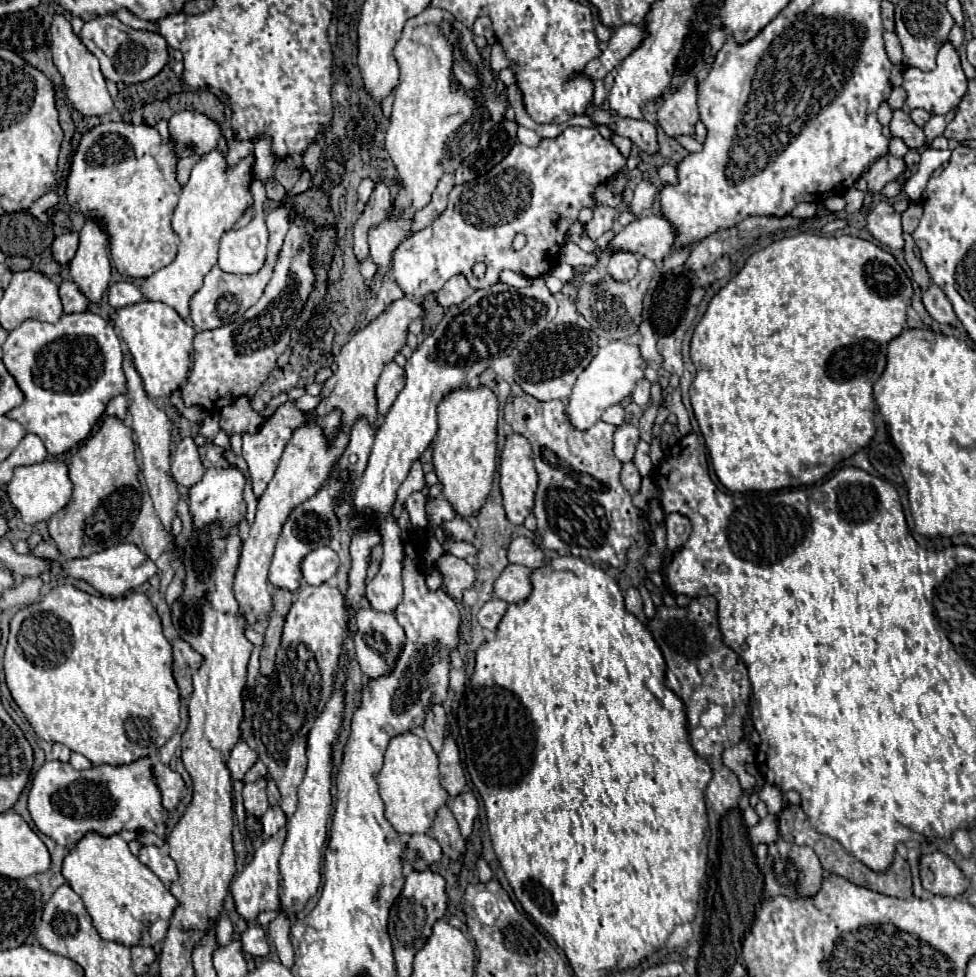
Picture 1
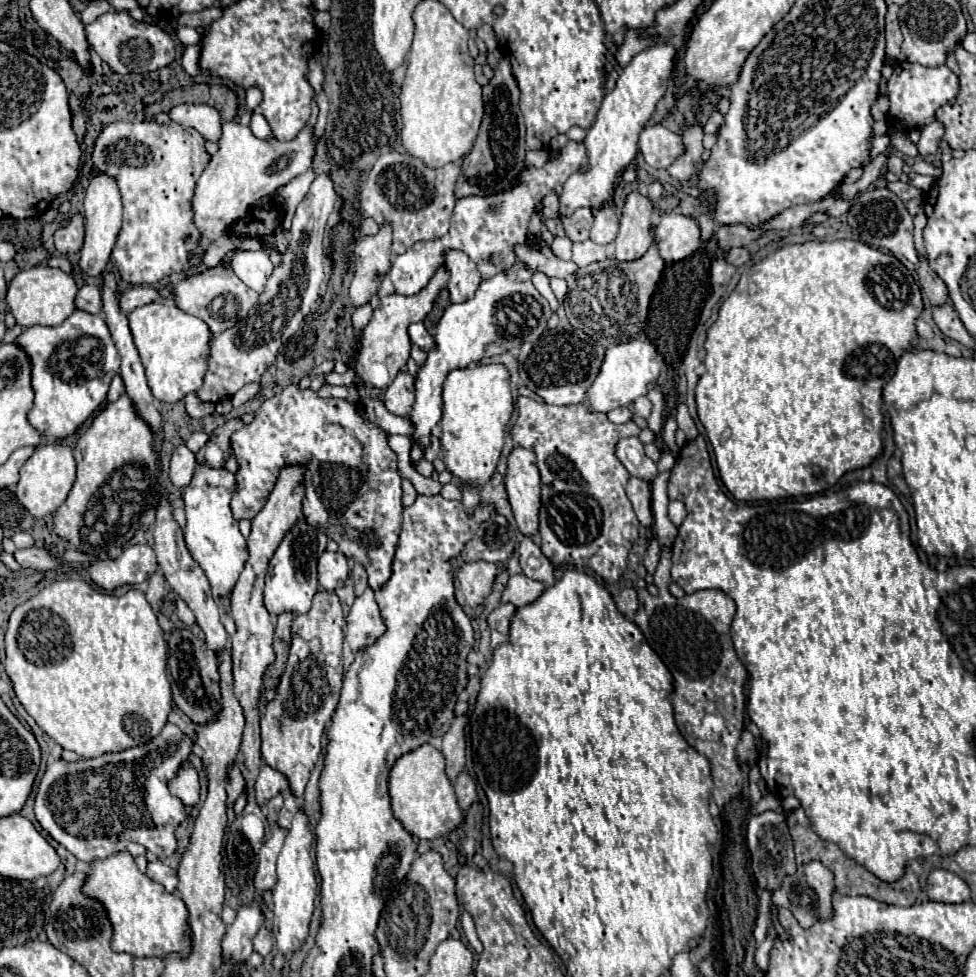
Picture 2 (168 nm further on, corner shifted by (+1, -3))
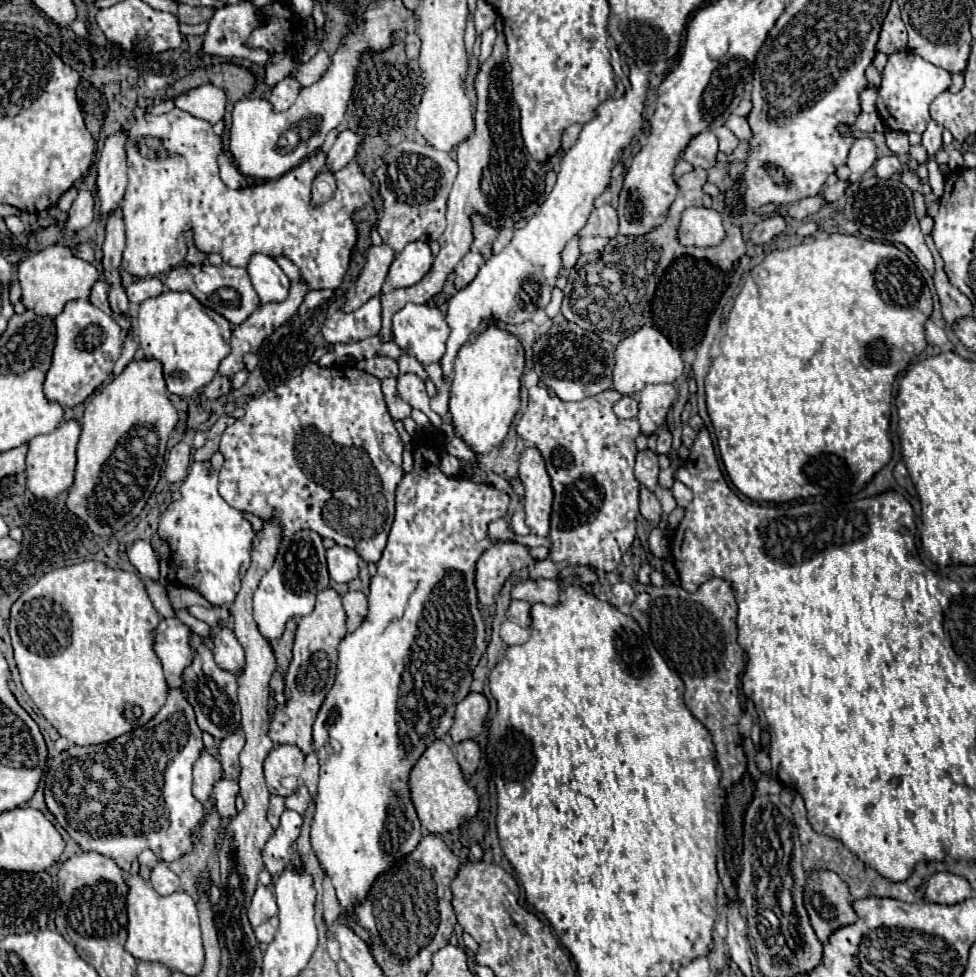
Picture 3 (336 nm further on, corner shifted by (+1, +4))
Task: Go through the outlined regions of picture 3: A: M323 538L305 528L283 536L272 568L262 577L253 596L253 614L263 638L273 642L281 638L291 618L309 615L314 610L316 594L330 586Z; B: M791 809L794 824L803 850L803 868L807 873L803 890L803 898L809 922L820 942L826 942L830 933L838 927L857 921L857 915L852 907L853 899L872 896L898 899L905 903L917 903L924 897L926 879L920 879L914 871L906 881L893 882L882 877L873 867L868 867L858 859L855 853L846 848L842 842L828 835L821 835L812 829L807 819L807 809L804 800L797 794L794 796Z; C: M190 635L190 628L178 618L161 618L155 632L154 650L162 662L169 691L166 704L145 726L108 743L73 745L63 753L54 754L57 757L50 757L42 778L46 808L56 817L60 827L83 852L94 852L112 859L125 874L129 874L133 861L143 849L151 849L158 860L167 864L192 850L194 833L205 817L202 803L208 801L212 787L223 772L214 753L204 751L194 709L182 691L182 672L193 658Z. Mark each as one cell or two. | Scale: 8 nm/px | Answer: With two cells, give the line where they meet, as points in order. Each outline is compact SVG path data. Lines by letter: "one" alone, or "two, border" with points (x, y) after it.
A: one
B: two, border (808, 874), (811, 869), (818, 867), (832, 869), (848, 888), (848, 892), (853, 898)
C: two, border (203, 750), (192, 764), (192, 783), (190, 787), (191, 794), (201, 803)

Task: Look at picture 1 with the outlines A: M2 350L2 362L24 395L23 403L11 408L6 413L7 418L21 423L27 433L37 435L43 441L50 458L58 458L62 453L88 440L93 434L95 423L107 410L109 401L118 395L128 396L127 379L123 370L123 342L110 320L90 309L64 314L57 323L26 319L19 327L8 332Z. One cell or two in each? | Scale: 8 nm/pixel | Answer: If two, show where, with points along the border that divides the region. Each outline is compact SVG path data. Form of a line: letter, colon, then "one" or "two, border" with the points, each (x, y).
A: one

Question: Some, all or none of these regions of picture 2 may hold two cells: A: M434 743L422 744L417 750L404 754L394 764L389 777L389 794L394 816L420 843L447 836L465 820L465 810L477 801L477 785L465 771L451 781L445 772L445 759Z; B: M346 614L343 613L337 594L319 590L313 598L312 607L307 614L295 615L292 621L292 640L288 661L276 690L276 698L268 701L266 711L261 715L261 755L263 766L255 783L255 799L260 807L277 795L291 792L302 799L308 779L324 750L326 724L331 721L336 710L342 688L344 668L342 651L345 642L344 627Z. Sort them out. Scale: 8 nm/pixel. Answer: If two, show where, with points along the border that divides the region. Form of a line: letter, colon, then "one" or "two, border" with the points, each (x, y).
A: two, border (453, 781), (452, 785), (457, 803), (464, 810)
B: two, border (263, 763), (281, 771), (285, 775), (290, 791)

